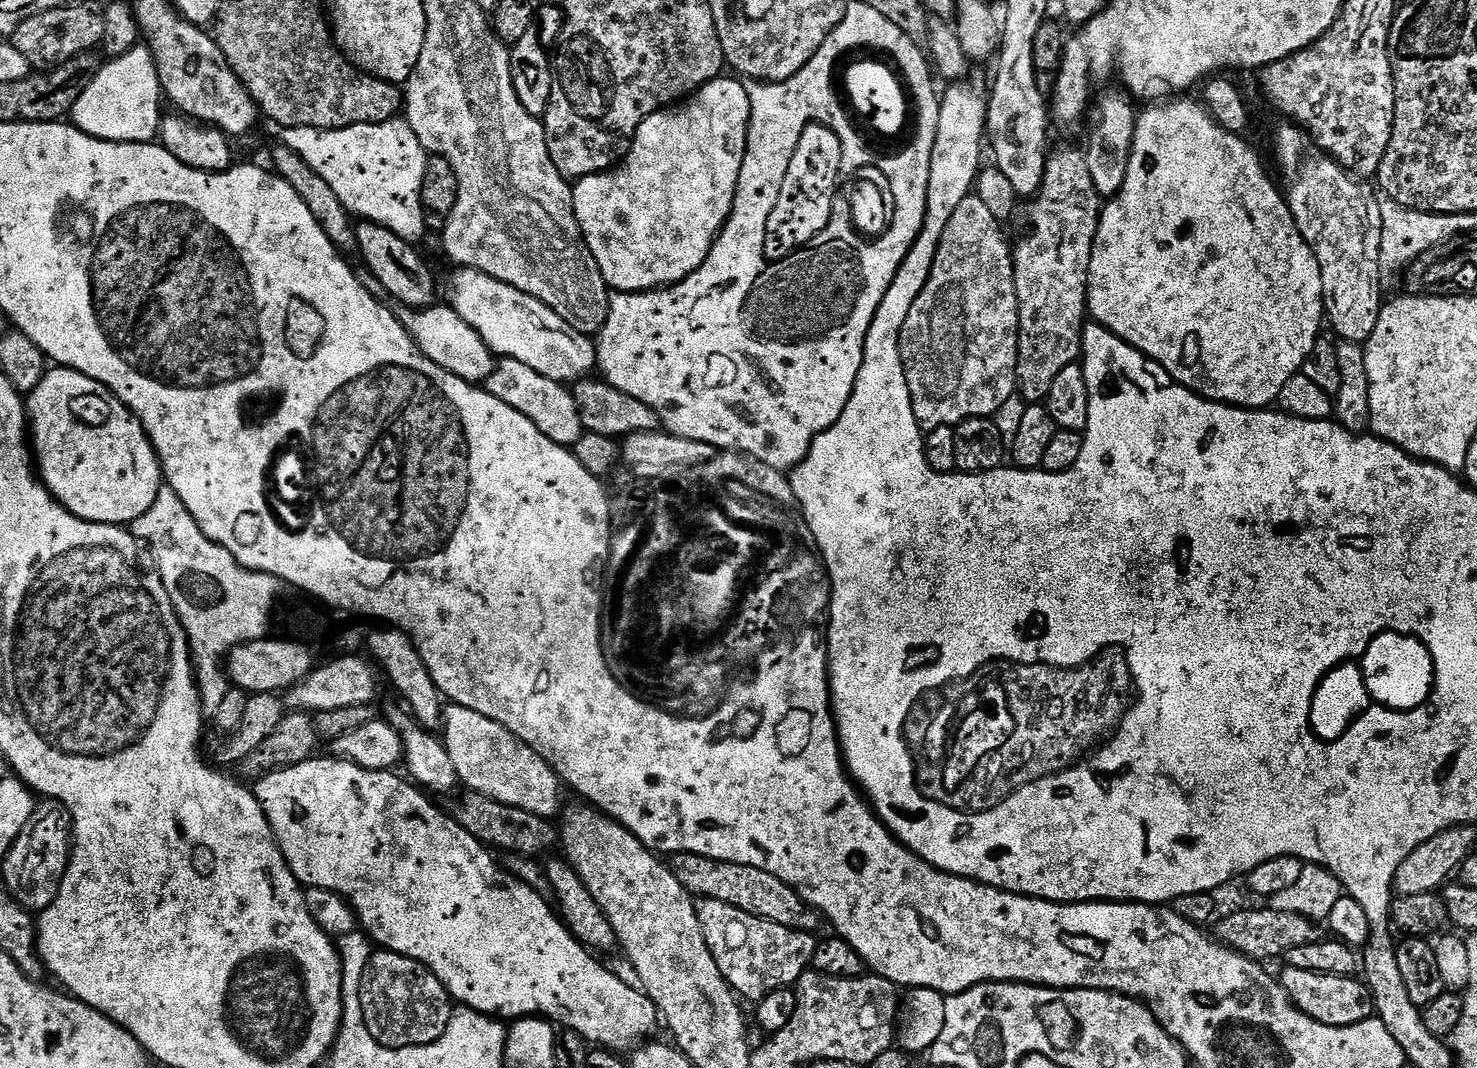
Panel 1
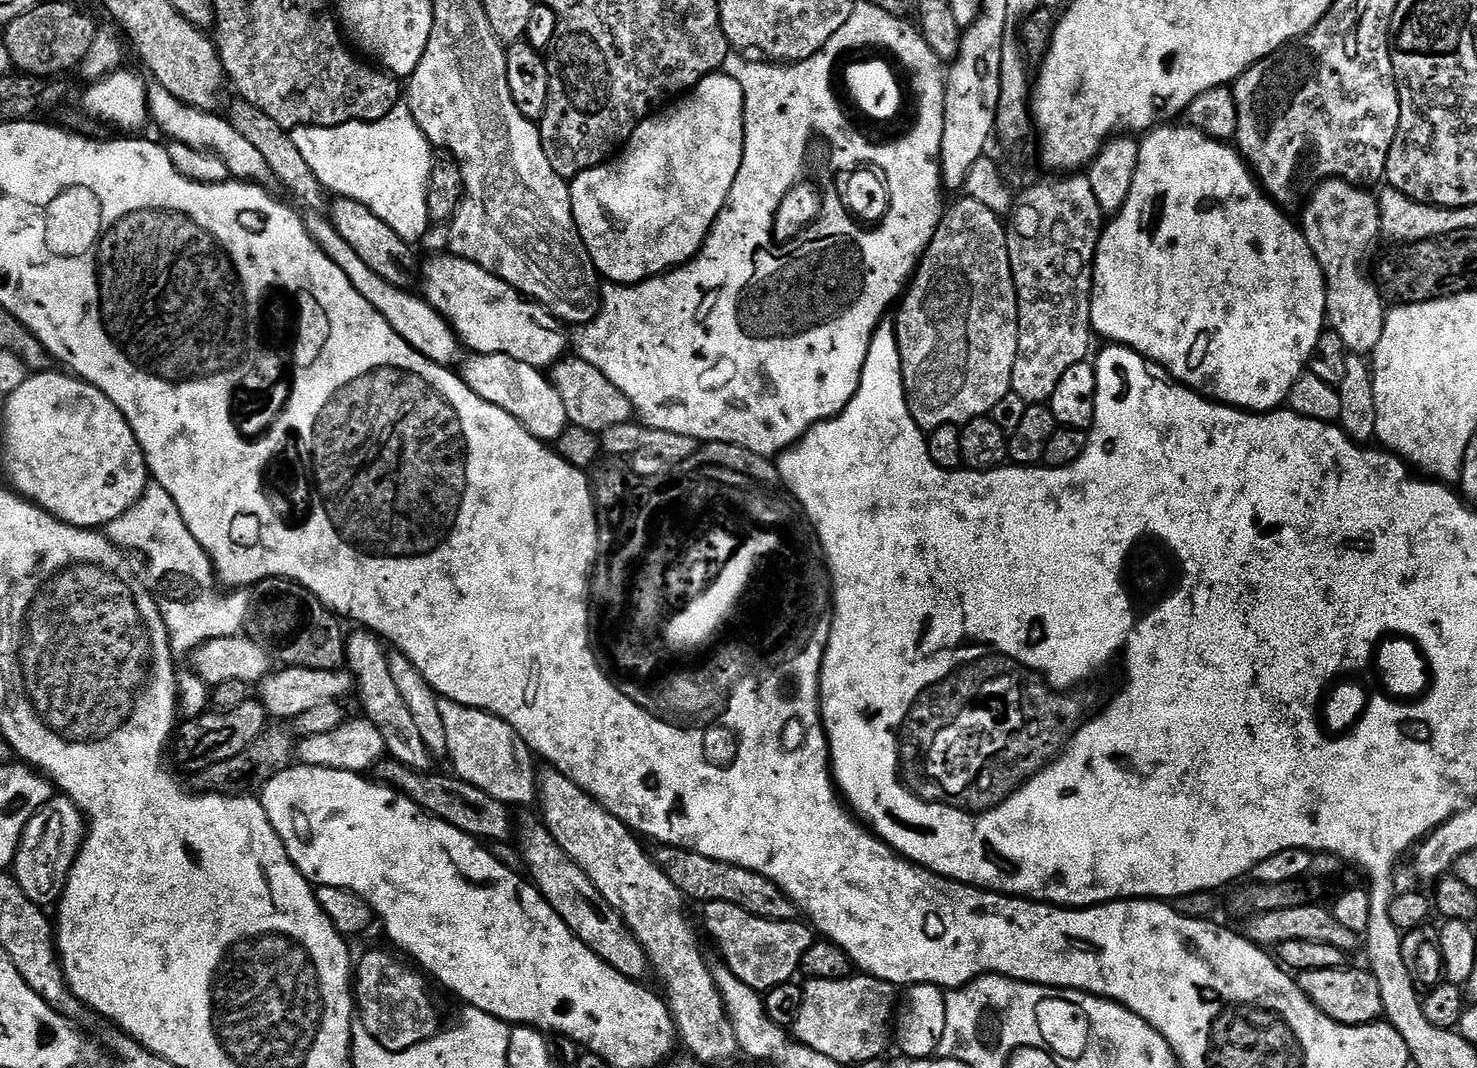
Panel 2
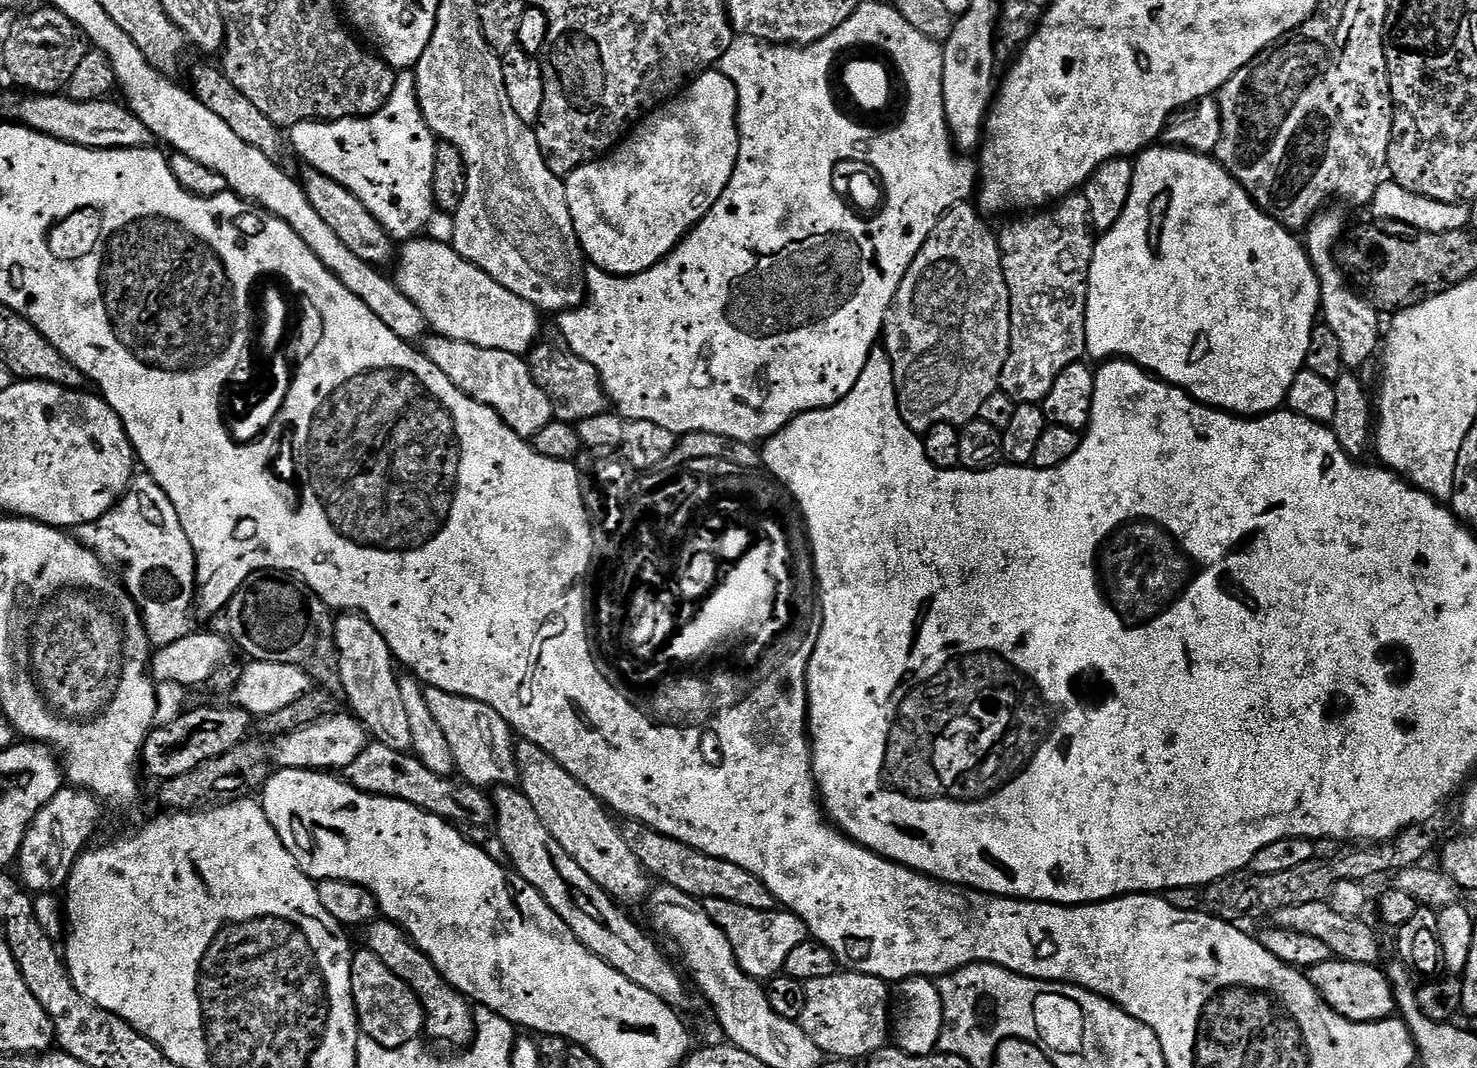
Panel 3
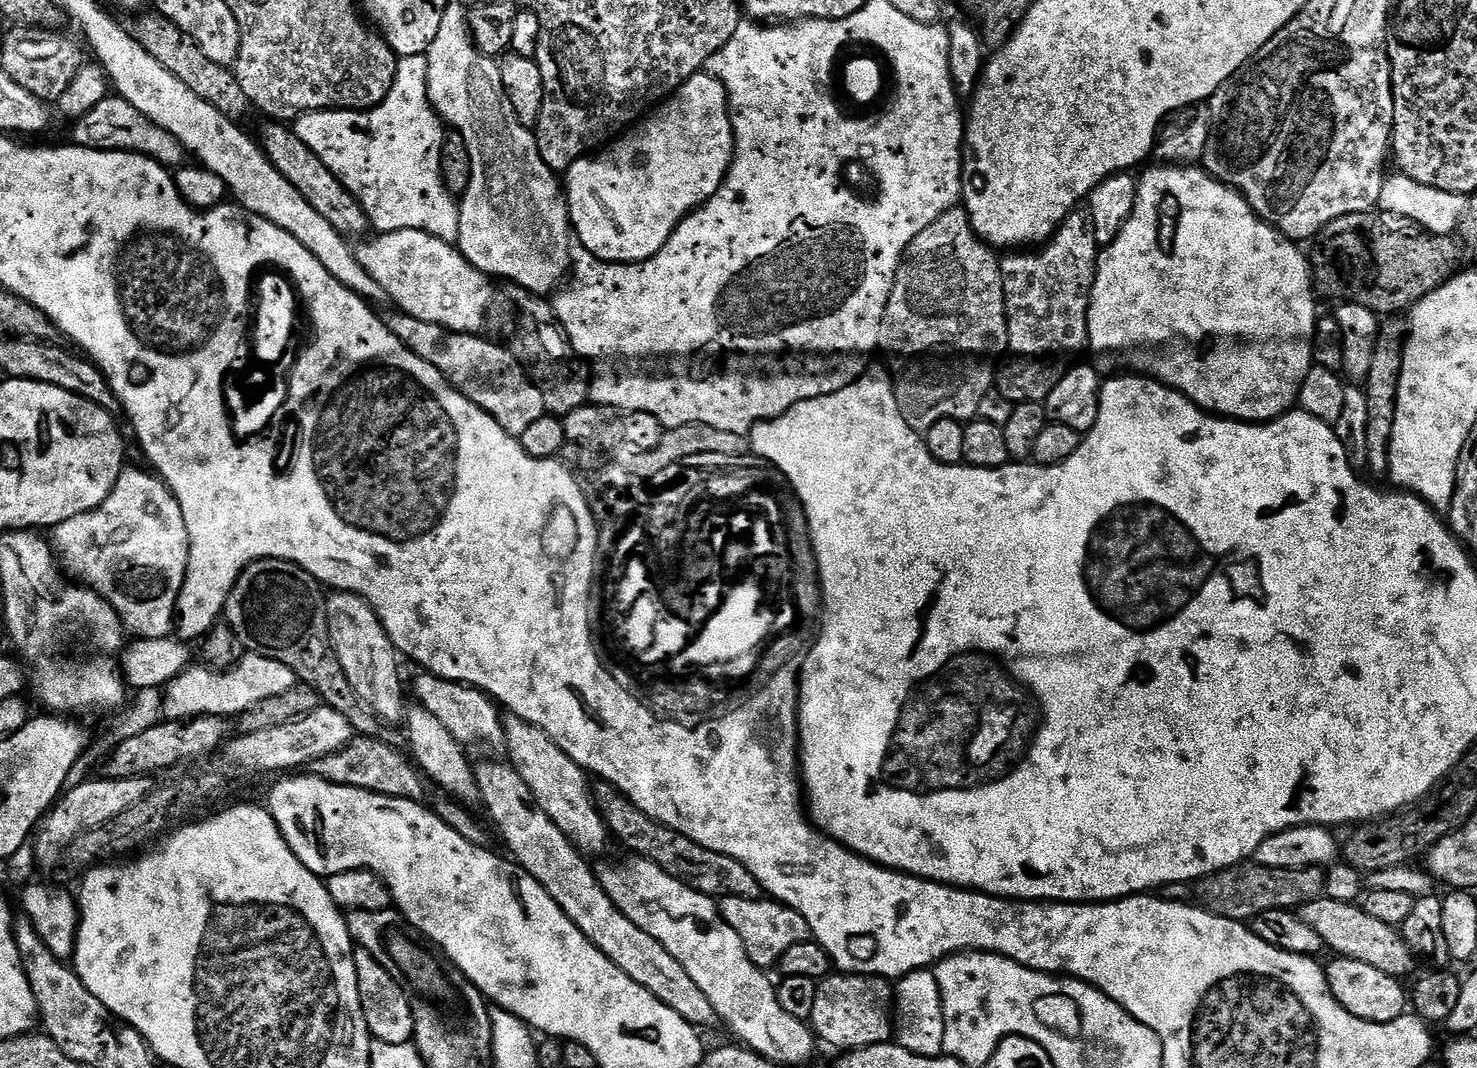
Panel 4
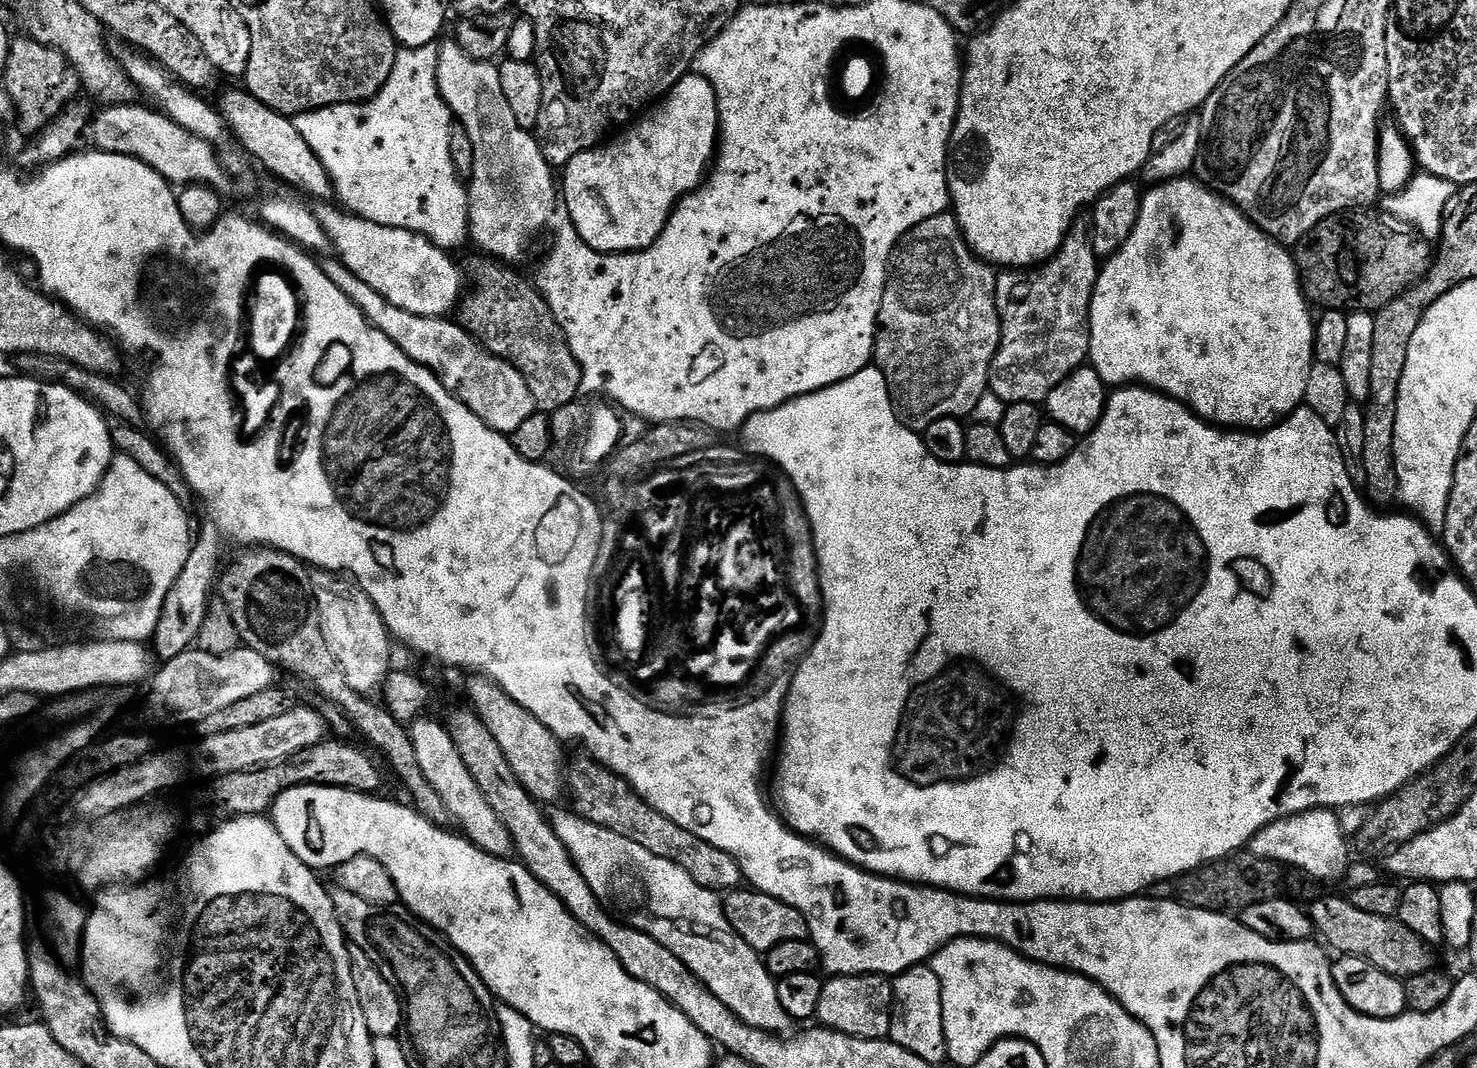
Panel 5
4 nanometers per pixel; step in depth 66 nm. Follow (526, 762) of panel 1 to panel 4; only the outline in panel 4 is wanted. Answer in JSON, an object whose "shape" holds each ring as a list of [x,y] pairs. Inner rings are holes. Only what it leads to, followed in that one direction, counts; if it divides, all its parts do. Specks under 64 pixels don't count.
{"shape":[[[420,674],[416,680],[416,696],[419,707],[424,708],[454,738],[458,743],[471,746],[471,744],[497,744],[503,745],[504,726],[502,723],[501,711],[497,708],[491,696],[486,692],[481,692],[478,688],[471,688],[468,684],[460,684],[456,680],[444,680],[440,676],[431,674]]]}

